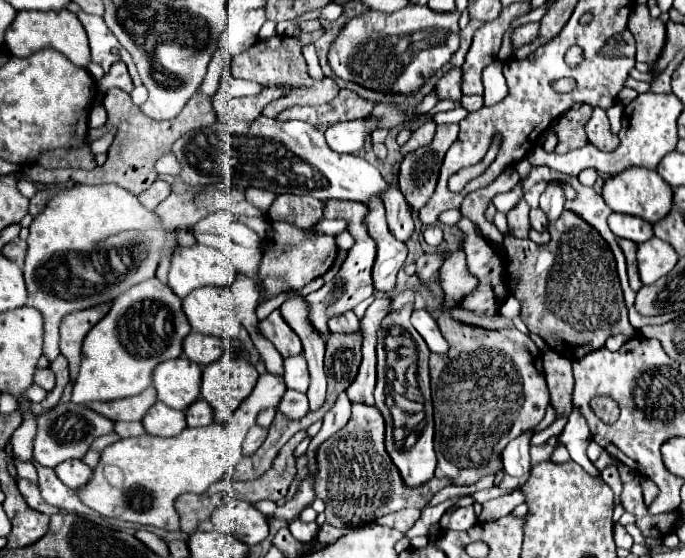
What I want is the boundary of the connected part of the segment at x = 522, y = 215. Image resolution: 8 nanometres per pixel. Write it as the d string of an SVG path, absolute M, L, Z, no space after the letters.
M521 201L515 209L511 209L507 213L507 221L509 221L509 235L517 237L517 239L525 239L529 235L529 205L525 201Z

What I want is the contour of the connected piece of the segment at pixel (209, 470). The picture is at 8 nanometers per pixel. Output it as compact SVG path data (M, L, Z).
M265 373L259 377L253 395L249 395L227 423L211 423L207 427L187 427L177 437L129 437L119 439L101 453L101 461L93 471L89 485L81 487L77 495L85 505L99 511L105 517L117 517L123 521L153 525L165 531L179 531L179 513L175 511L175 499L181 493L203 493L209 485L221 481L229 473L237 471L243 459L243 441L249 427L261 409L277 407L285 393L285 381L277 373Z

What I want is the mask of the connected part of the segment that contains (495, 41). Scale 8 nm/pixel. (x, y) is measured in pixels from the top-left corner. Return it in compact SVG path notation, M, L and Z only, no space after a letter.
M531 3L507 5L503 7L501 15L495 21L489 21L475 31L473 43L463 63L463 85L461 85L463 95L483 95L481 71L497 59L497 53L503 43L503 35L507 33L511 23L529 11L531 11Z

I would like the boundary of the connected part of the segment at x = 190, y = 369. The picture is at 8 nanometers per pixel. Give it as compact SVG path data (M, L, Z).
M187 357L165 361L153 371L153 387L161 403L185 411L201 391L201 367Z

